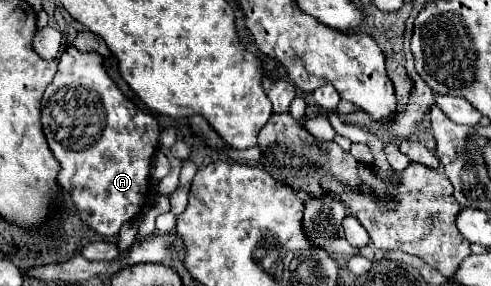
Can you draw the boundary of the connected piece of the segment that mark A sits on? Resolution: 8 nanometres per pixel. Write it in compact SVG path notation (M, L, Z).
M69 46L61 54L57 74L45 88L45 94L41 98L41 126L49 150L53 152L61 168L61 172L57 174L57 182L63 192L71 196L79 218L101 236L117 236L119 228L125 222L137 218L147 204L145 196L149 192L151 158L157 150L159 140L159 122L155 120L155 116L141 112L123 96L123 92L105 72L103 58L99 54L79 52L75 46Z

